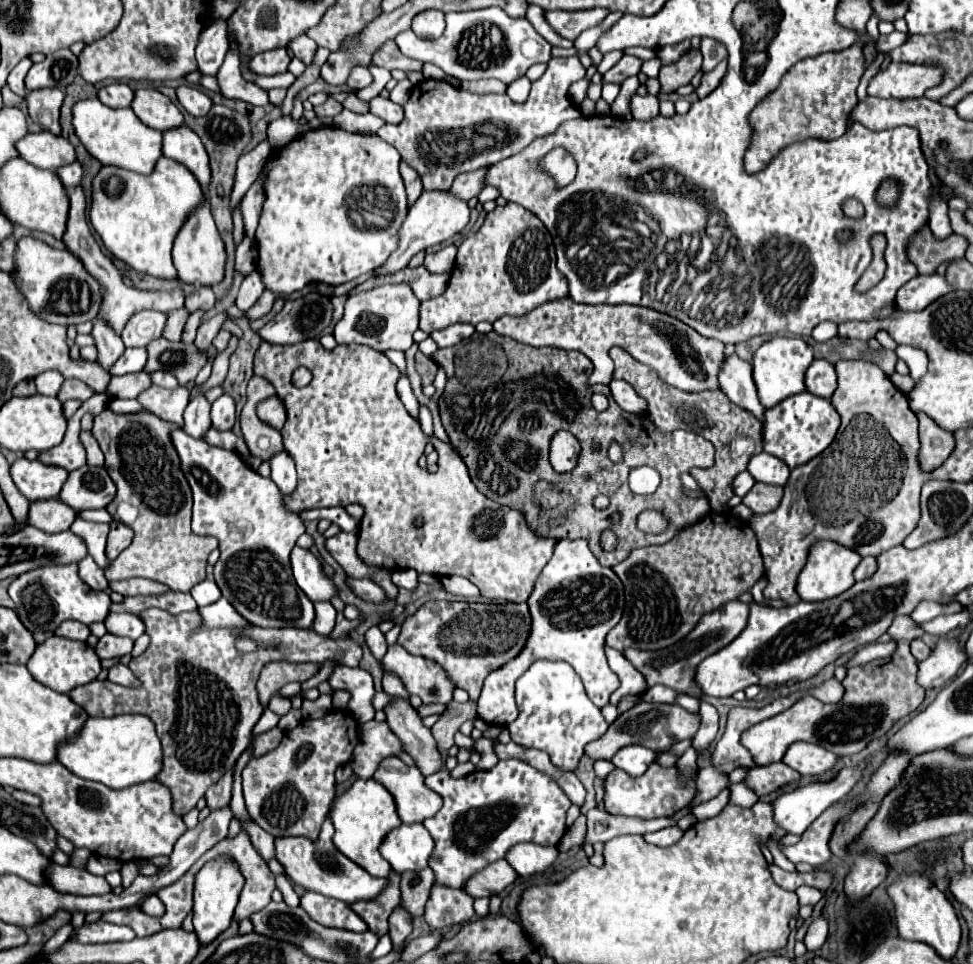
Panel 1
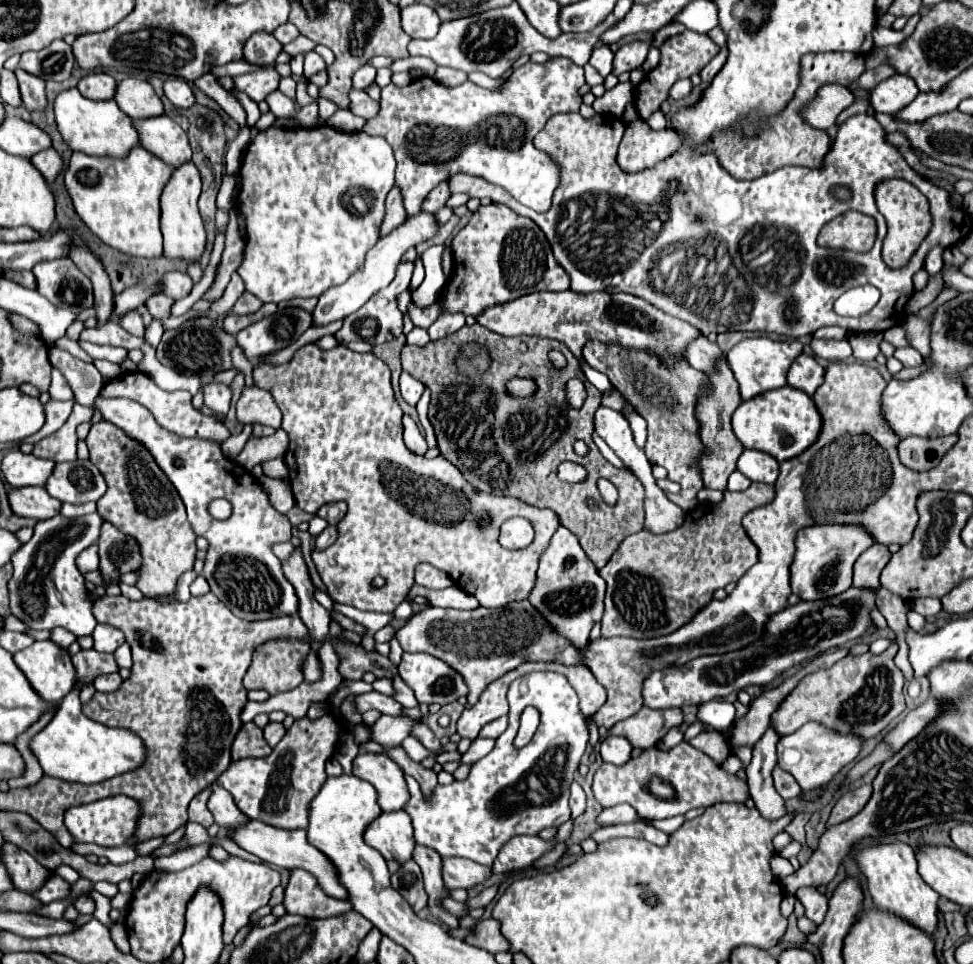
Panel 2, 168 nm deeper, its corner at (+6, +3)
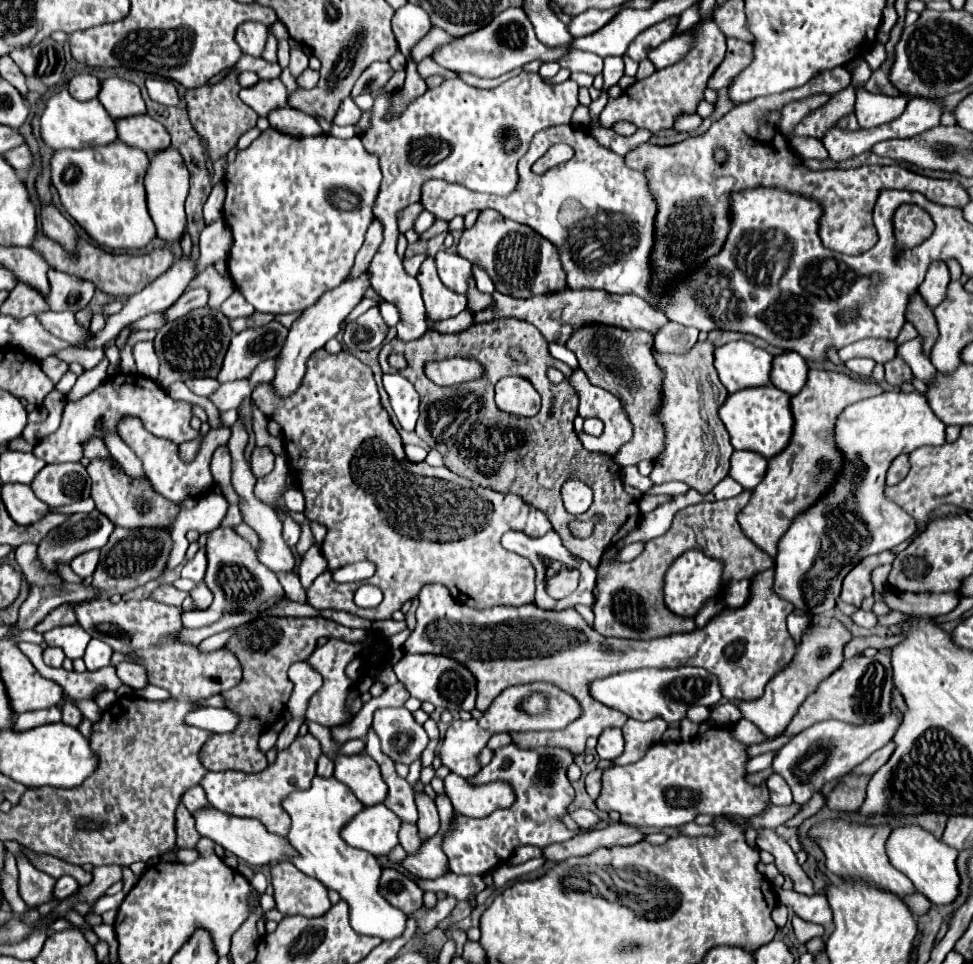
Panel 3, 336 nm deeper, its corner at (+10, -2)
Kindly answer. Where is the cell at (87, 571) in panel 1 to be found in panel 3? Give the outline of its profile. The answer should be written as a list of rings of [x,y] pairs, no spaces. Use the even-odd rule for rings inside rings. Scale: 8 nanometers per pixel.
[[[92,550],[92,552],[84,552],[84,556],[76,556],[76,560],[72,560],[70,568],[80,576],[80,578],[90,578],[96,570],[96,564],[98,564],[98,550]]]

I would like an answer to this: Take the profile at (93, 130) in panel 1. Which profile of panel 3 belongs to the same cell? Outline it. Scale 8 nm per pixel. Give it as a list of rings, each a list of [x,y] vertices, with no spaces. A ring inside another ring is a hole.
[[[60,90],[58,94],[54,94],[44,108],[42,114],[42,126],[40,126],[40,134],[44,138],[44,142],[54,148],[54,150],[80,150],[80,148],[94,148],[94,146],[108,146],[112,142],[118,140],[116,134],[116,122],[108,116],[106,108],[98,102],[98,100],[90,100],[90,102],[78,102],[70,96],[68,90]]]

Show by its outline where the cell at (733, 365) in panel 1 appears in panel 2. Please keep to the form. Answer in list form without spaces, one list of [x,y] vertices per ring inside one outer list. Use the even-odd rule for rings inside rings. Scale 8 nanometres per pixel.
[[[700,335],[700,339],[694,339],[692,343],[688,343],[688,347],[684,349],[684,359],[696,367],[698,371],[710,371],[712,363],[716,361],[716,357],[720,355],[720,347],[716,343],[710,343],[704,335]]]

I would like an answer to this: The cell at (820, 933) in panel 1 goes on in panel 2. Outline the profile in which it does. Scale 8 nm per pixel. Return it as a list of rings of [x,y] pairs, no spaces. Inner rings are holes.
[[[800,887],[796,891],[796,899],[804,905],[808,919],[812,919],[816,925],[824,921],[824,915],[828,911],[828,899],[816,887]]]

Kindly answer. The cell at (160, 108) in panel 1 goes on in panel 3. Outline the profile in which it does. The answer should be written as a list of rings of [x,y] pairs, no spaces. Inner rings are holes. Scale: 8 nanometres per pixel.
[[[108,78],[102,82],[98,100],[104,104],[114,120],[146,114],[146,104],[140,88],[134,82],[122,78]]]

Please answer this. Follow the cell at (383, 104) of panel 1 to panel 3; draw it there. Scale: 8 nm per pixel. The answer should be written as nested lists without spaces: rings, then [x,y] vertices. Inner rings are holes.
[[[346,98],[340,108],[338,114],[334,118],[334,124],[338,126],[346,126],[346,124],[356,124],[362,118],[362,110],[356,106],[356,102],[352,98]]]

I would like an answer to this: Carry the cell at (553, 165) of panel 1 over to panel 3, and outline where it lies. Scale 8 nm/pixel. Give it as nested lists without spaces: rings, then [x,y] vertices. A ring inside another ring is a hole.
[[[520,72],[516,78],[506,80],[498,88],[482,90],[468,86],[464,80],[444,80],[438,88],[426,90],[422,96],[414,98],[400,114],[390,114],[392,106],[392,94],[384,92],[374,98],[372,118],[368,122],[368,130],[360,136],[364,148],[368,152],[376,152],[380,156],[380,168],[384,174],[380,196],[376,198],[376,218],[384,224],[384,242],[380,250],[376,252],[372,264],[370,264],[370,284],[372,288],[386,300],[400,308],[402,320],[396,326],[400,340],[420,340],[426,326],[426,314],[424,314],[424,302],[420,300],[420,284],[416,278],[408,276],[402,268],[402,260],[396,254],[396,242],[400,236],[398,230],[398,212],[408,208],[410,204],[420,200],[420,188],[430,178],[442,178],[454,184],[460,184],[474,192],[486,192],[486,194],[498,194],[508,196],[512,194],[520,182],[518,176],[518,160],[528,152],[530,140],[536,132],[554,126],[554,124],[568,124],[572,118],[574,108],[578,106],[578,84],[574,80],[566,80],[560,84],[548,84],[538,74],[532,72]]]

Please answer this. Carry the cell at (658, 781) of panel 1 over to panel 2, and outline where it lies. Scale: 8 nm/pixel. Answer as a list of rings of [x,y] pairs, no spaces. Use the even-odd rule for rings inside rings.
[[[682,741],[680,745],[662,751],[658,747],[642,751],[640,757],[630,759],[624,765],[612,765],[612,763],[602,763],[602,767],[594,775],[592,791],[596,801],[602,807],[614,807],[618,803],[628,803],[636,809],[636,813],[642,819],[668,819],[674,815],[684,815],[690,809],[698,807],[712,807],[714,803],[722,801],[734,801],[734,803],[744,803],[750,793],[748,785],[744,779],[726,773],[714,759],[710,759],[706,753],[698,751],[690,743]],[[652,779],[662,779],[672,785],[674,797],[672,799],[662,799],[650,791]]]

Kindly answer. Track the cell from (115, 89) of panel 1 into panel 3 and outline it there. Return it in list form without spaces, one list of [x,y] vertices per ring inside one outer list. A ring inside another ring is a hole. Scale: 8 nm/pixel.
[[[78,74],[78,76],[70,78],[68,90],[70,90],[70,94],[72,94],[76,100],[86,102],[86,100],[98,98],[100,80],[98,80],[96,76],[92,76],[92,74]]]

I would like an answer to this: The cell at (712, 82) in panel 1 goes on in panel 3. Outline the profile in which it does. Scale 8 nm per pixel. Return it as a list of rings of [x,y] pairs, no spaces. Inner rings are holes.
[[[728,40],[726,58],[710,76],[708,88],[718,90],[718,88],[728,86],[728,80],[732,80],[732,76],[736,76],[736,72],[740,72],[740,68],[744,68],[748,60],[752,60],[752,46],[744,40]]]

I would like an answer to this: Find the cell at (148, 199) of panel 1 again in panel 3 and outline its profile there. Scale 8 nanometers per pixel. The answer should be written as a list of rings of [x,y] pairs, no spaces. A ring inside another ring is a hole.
[[[124,142],[108,144],[104,148],[58,150],[52,156],[52,184],[60,194],[66,212],[80,224],[86,234],[100,246],[112,250],[142,250],[154,238],[154,222],[146,208],[144,176],[150,158],[138,148]]]

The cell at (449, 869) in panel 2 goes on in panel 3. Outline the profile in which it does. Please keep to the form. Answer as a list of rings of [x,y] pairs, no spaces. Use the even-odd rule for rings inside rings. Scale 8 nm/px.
[[[436,840],[424,842],[420,852],[416,856],[406,856],[402,866],[424,880],[436,880],[450,872],[448,858],[444,856],[444,852],[440,852],[440,846],[436,844]]]

